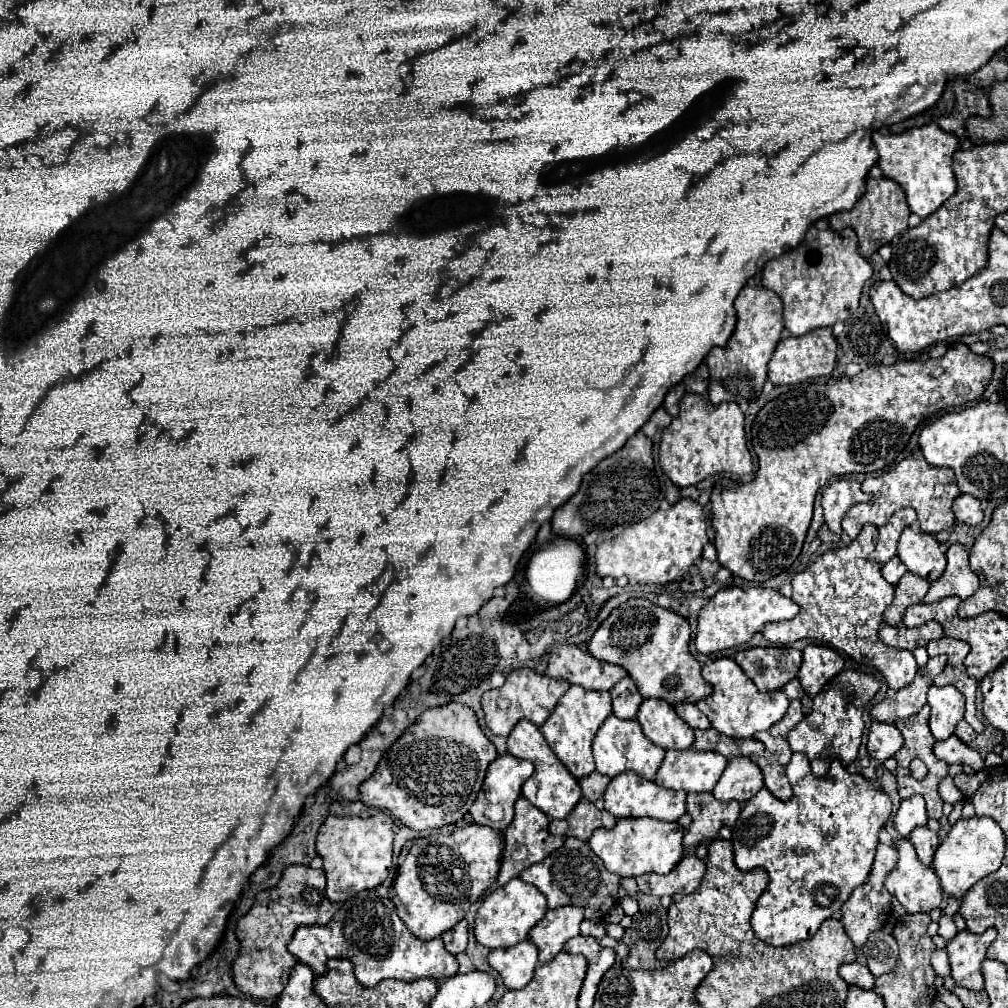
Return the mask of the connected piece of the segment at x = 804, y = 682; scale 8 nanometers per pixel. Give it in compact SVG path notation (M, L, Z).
M809 644L803 650L803 664L799 670L799 680L803 690L813 698L843 670L843 658L827 646Z

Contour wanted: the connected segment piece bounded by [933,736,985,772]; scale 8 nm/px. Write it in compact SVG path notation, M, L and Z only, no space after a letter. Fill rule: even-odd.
M951 736L943 742L935 744L935 756L947 764L961 764L961 766L971 766L975 772L985 768L983 758L979 756L979 752L975 752L969 744L961 742L957 736Z

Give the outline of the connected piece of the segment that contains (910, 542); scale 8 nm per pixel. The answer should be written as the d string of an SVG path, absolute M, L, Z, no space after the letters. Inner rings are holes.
M913 528L903 530L897 546L897 556L909 572L931 582L937 580L945 570L945 554L941 552L941 544L935 540L935 536Z

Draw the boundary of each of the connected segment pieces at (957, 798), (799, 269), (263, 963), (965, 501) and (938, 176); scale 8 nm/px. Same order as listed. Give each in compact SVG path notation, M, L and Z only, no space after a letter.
M945 776L945 780L939 784L939 796L943 798L943 802L949 802L949 804L957 804L957 802L963 802L965 800L965 796L953 784L953 778L951 776Z
M811 226L809 232L805 234L805 240L797 248L793 248L791 252L787 252L779 258L773 258L765 264L763 284L765 284L765 288L779 294L779 298L783 300L785 328L793 336L803 336L815 328L825 328L825 326L833 326L839 320L847 320L857 310L861 290L863 290L865 282L871 278L871 274L873 274L873 266L857 252L855 230L845 228L841 232L835 232L835 230L817 230L815 226Z
M301 864L287 866L279 884L257 892L253 908L237 922L237 940L241 948L239 956L231 964L231 972L239 992L259 1000L277 998L283 992L283 986L289 982L291 968L297 964L297 958L287 950L293 932L299 926L329 924L339 908L339 904L329 902L325 896L323 870L313 870Z
M959 494L957 500L953 502L953 512L957 522L961 524L969 524L969 526L977 526L983 520L983 510L981 504L975 496L971 494Z
M925 124L921 128L913 128L901 134L873 134L875 148L879 152L879 166L883 176L895 180L907 194L907 202L911 212L921 218L927 218L937 208L941 208L957 190L957 182L953 176L953 154L959 146L955 134L941 130L937 124Z

